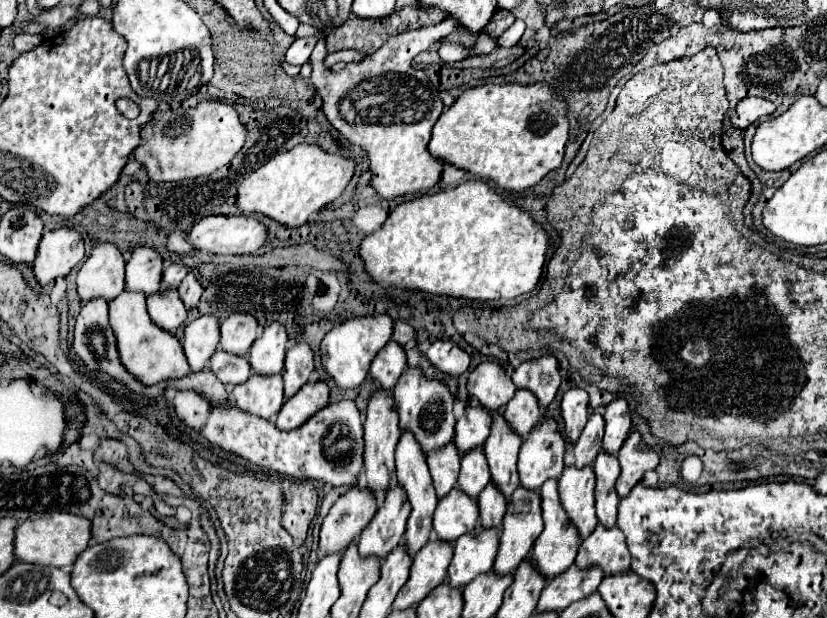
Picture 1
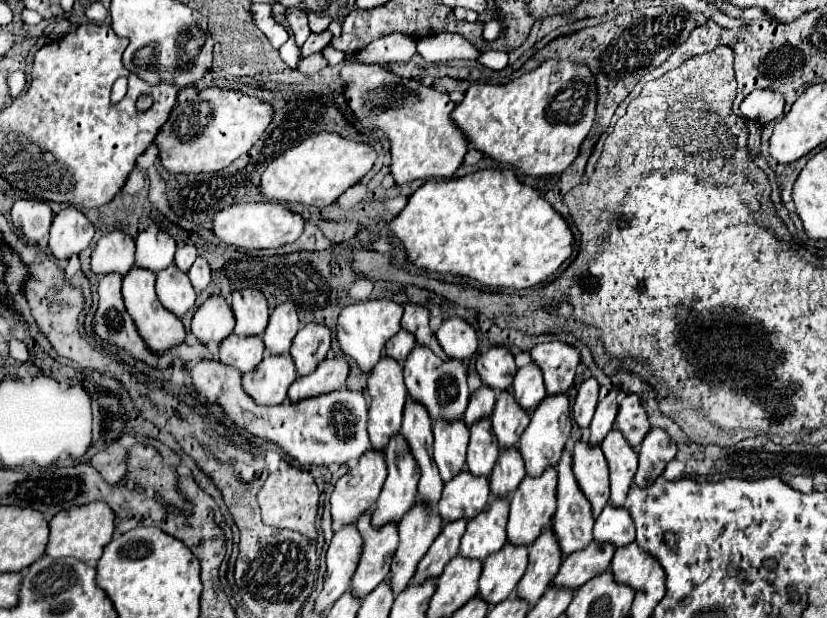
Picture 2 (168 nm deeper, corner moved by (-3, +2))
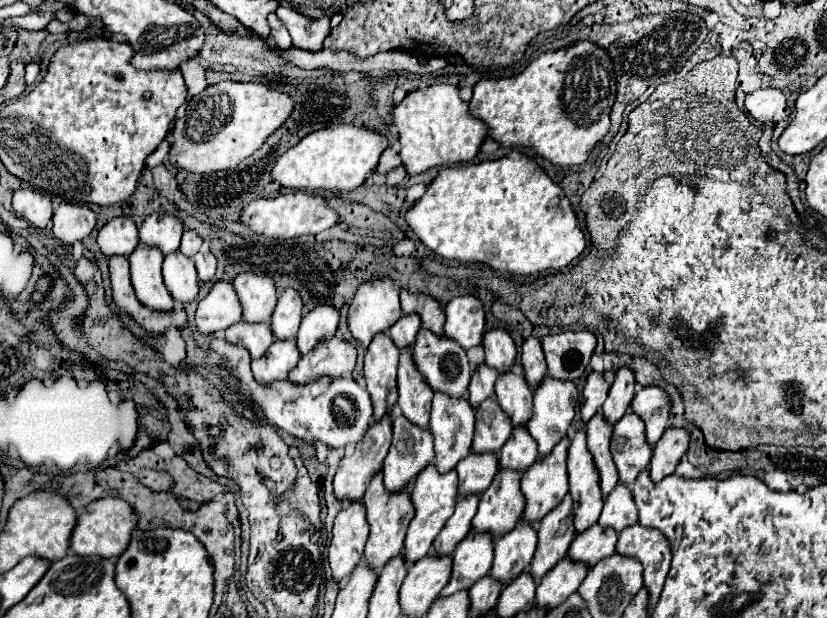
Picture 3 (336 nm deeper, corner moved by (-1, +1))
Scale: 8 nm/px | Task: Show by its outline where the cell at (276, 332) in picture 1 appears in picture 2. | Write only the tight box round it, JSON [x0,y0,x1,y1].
[264,302,300,354]

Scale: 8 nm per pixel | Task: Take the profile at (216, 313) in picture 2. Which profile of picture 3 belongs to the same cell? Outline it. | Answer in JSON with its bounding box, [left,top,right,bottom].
[196,281,240,335]

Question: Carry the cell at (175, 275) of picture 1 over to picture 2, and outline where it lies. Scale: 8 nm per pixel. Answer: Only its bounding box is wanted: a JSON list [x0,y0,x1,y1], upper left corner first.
[176,244,198,270]

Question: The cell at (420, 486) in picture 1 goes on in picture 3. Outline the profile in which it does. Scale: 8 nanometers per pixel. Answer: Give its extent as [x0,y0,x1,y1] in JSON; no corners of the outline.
[398,351,434,429]

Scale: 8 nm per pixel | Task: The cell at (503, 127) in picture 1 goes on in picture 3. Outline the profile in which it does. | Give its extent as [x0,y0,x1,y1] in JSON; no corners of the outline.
[470,41,616,167]

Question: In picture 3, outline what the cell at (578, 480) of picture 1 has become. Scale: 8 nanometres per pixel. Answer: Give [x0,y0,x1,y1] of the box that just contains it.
[586,413,616,497]

